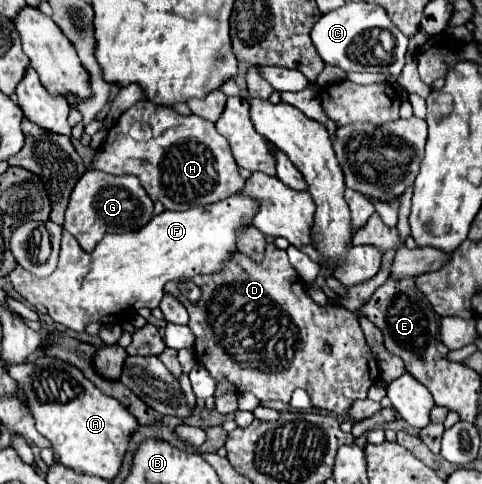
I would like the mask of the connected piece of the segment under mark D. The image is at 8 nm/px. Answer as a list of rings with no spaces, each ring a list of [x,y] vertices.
[[[274,243],[266,245],[262,261],[256,261],[240,251],[232,253],[220,271],[210,275],[194,277],[202,291],[202,297],[192,303],[188,301],[178,285],[180,281],[166,283],[166,291],[180,297],[190,313],[190,331],[196,337],[194,353],[198,365],[202,365],[216,379],[214,399],[226,393],[254,393],[262,403],[264,401],[282,401],[290,403],[292,393],[300,387],[304,389],[314,407],[328,409],[336,415],[344,415],[354,399],[364,399],[368,389],[378,381],[380,371],[372,349],[368,347],[358,317],[344,307],[320,307],[304,289],[304,281],[290,265],[284,249],[278,249]]]

